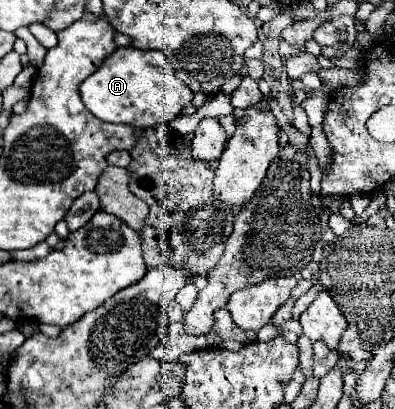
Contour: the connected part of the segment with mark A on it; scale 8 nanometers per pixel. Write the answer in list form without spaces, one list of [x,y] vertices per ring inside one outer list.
[[[129,46],[117,48],[105,58],[105,64],[85,78],[81,84],[81,98],[87,110],[103,122],[149,128],[179,116],[181,110],[191,104],[193,90],[175,78],[175,70],[161,50],[137,50]]]

